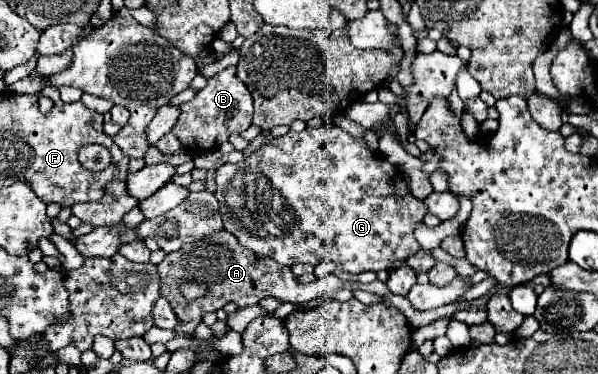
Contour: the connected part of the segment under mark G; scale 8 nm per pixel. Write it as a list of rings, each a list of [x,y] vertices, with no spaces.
[[[321,124],[317,128],[307,126],[303,132],[289,130],[283,138],[261,146],[243,162],[223,164],[215,172],[215,196],[221,204],[223,226],[255,254],[273,258],[281,266],[297,262],[315,266],[321,260],[331,260],[351,274],[367,270],[379,272],[389,270],[393,262],[421,250],[413,238],[413,226],[423,220],[427,208],[421,200],[411,196],[403,180],[405,176],[397,172],[399,168],[389,164],[381,154],[371,152],[361,138],[353,138],[339,126]]]

